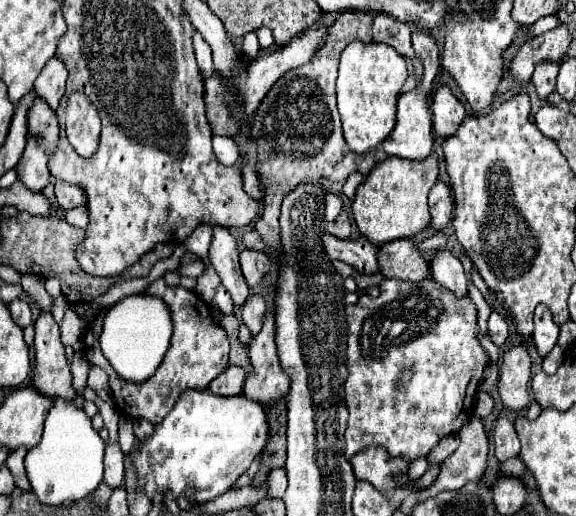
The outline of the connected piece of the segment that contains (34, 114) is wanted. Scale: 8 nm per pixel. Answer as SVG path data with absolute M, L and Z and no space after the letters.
M36 99L28 113L28 127L28 143L16 165L16 173L30 191L42 191L50 183L48 157L58 141L56 113L42 99Z

